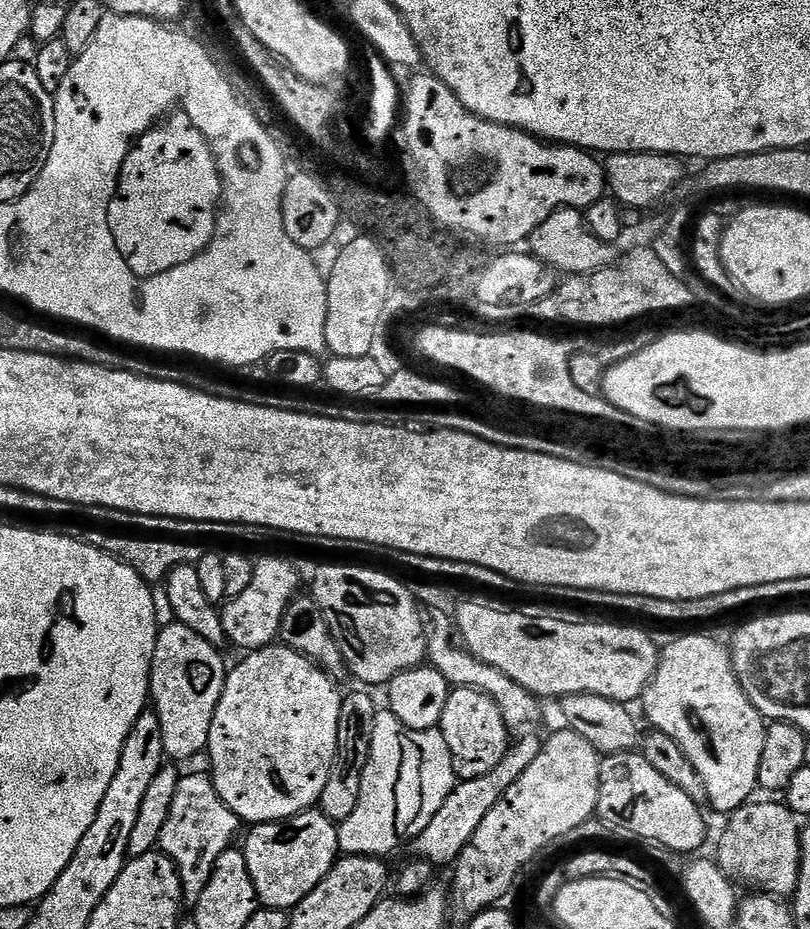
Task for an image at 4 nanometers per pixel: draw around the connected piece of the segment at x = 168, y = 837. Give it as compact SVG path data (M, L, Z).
M207 771L181 775L178 790L174 794L174 803L170 805L170 814L166 817L166 826L158 845L159 851L177 862L183 860L217 860L228 848L233 847L236 831L242 828L242 821L222 802Z

